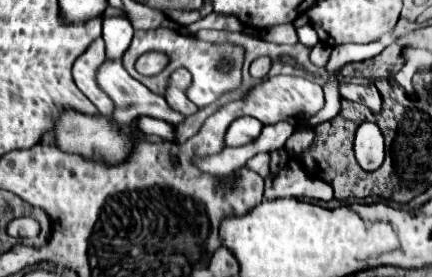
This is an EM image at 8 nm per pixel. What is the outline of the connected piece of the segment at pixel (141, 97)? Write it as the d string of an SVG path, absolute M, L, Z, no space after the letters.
M121 58L119 60L105 60L99 70L97 70L97 84L99 88L113 100L115 104L115 110L113 114L109 116L117 126L129 126L137 116L151 116L151 118L159 118L159 120L165 120L169 124L179 124L185 120L185 116L181 116L179 112L173 112L169 108L169 104L165 102L163 96L157 96L153 92L149 92L141 82L137 82L135 78L129 76L129 72L123 68L123 62Z

